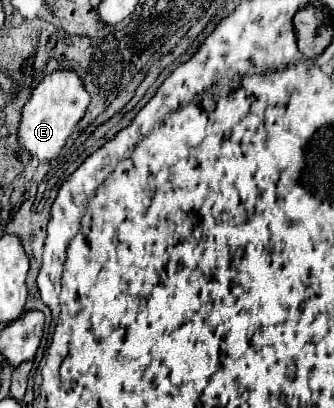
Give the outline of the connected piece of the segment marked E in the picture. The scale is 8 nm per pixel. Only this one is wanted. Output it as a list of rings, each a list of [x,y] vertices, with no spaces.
[[[59,70],[47,74],[31,92],[29,100],[21,110],[21,122],[17,130],[17,142],[37,156],[41,162],[53,160],[67,142],[67,136],[73,132],[77,122],[83,118],[89,106],[89,94],[81,78],[73,70]]]

